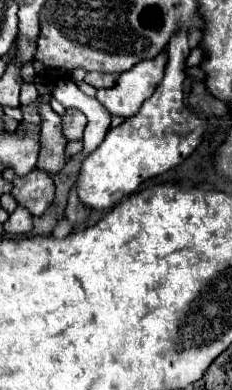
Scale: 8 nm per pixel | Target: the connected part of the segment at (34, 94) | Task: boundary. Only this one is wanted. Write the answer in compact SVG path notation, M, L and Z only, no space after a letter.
M23 82L20 90L20 104L29 105L39 96L37 89L34 86L34 83L25 83Z

